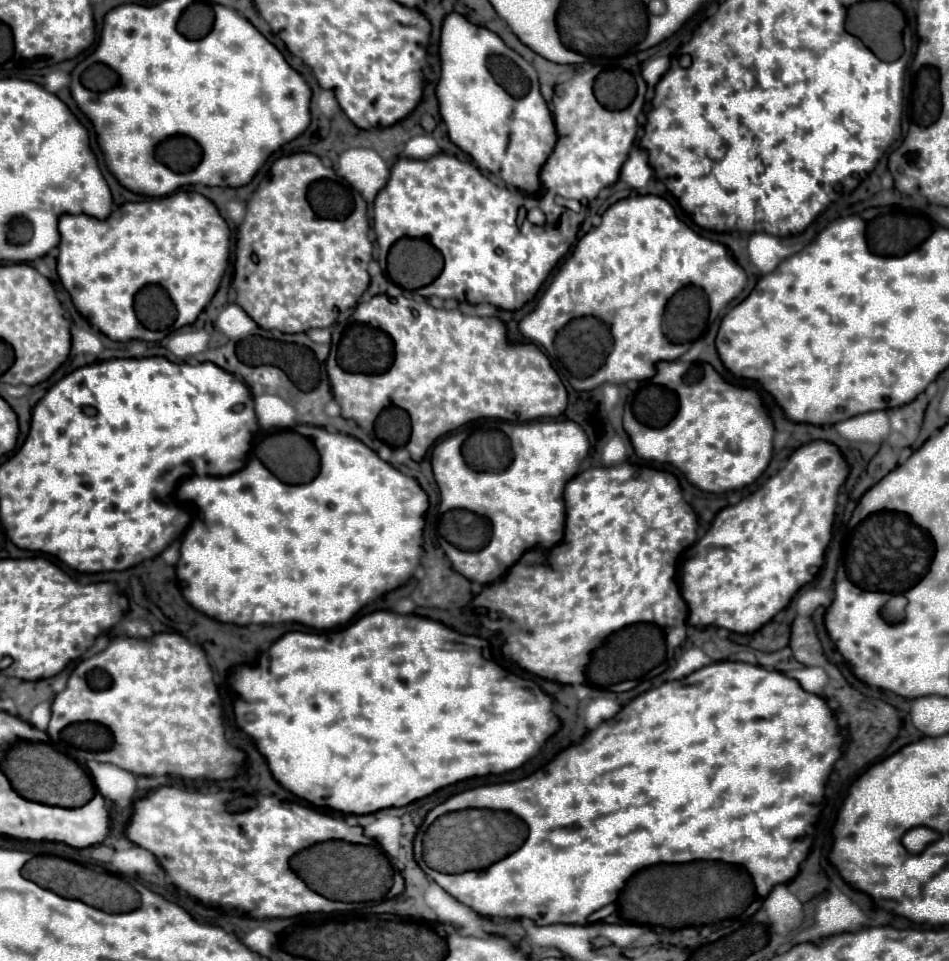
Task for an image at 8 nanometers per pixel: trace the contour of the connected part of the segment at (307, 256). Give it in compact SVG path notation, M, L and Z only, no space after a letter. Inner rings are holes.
M297 152L291 156L279 158L271 170L271 180L263 180L257 192L247 202L245 220L239 226L239 236L235 244L235 276L231 280L231 288L235 290L235 302L255 320L255 324L263 330L279 330L279 332L307 332L307 336L325 344L331 340L329 330L311 330L311 328L327 328L338 317L339 312L349 310L357 304L359 296L369 286L367 264L373 252L369 242L369 222L367 222L367 202L355 192L343 178L339 178L333 168L323 166L323 162L315 154ZM323 306L323 322L317 322L317 308Z

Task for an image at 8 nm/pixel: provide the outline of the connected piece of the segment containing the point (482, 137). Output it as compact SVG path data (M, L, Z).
M457 12L443 20L439 58L441 74L435 96L451 142L467 152L481 170L499 172L509 186L515 184L513 188L537 194L539 170L557 136L533 66L505 46L497 34L471 24Z

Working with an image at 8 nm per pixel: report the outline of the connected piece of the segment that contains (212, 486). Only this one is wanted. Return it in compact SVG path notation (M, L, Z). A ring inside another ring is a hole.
M297 426L297 430L303 430L303 434L307 434L313 440L313 444L315 444L315 448L317 448L317 452L321 456L321 470L319 470L317 476L315 476L315 466L319 466L319 462L315 462L315 450L311 450L311 440L305 438L305 436L301 436L301 434L297 434L295 430L285 430L285 434L279 432L279 434L267 434L267 436L263 436L253 446L255 457L250 457L247 464L245 464L245 468L241 468L239 472L223 476L223 478L215 478L215 476L191 476L191 478L185 478L177 486L177 490L173 492L173 498L187 500L187 504L191 508L191 524L183 532L181 548L179 548L179 560L175 564L177 578L183 584L183 596L185 596L185 600L195 610L211 616L213 620L227 622L227 624L237 624L237 626L275 624L275 622L301 622L305 626L319 628L319 630L321 628L335 628L335 626L341 626L341 624L349 622L353 618L353 614L357 610L361 610L369 600L375 600L375 598L383 596L385 592L395 590L397 586L401 586L407 578L411 578L413 570L419 566L421 536L423 536L423 526L425 526L423 514L429 508L427 494L421 490L421 486L413 478L403 476L399 470L395 470L387 462L383 462L363 442L359 442L359 440L347 436L347 434L331 434L331 432L327 432L323 428L315 428L315 426Z

